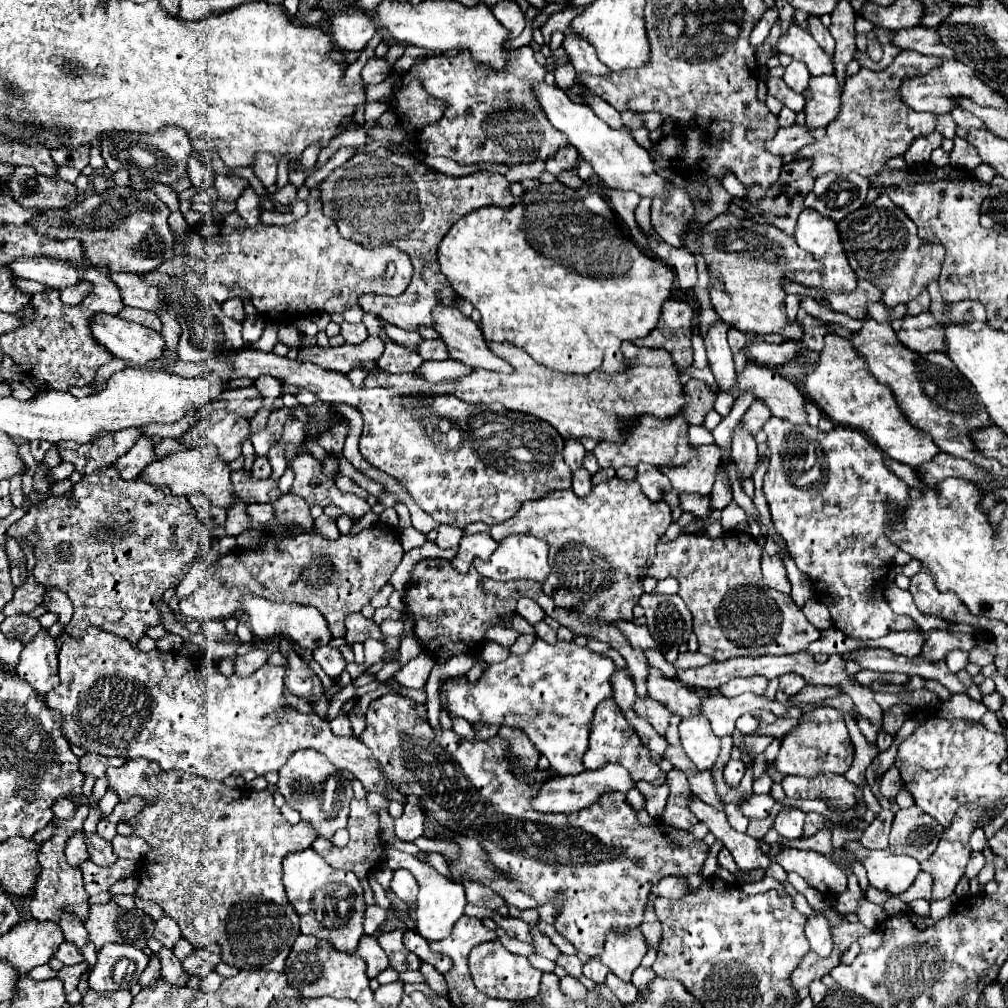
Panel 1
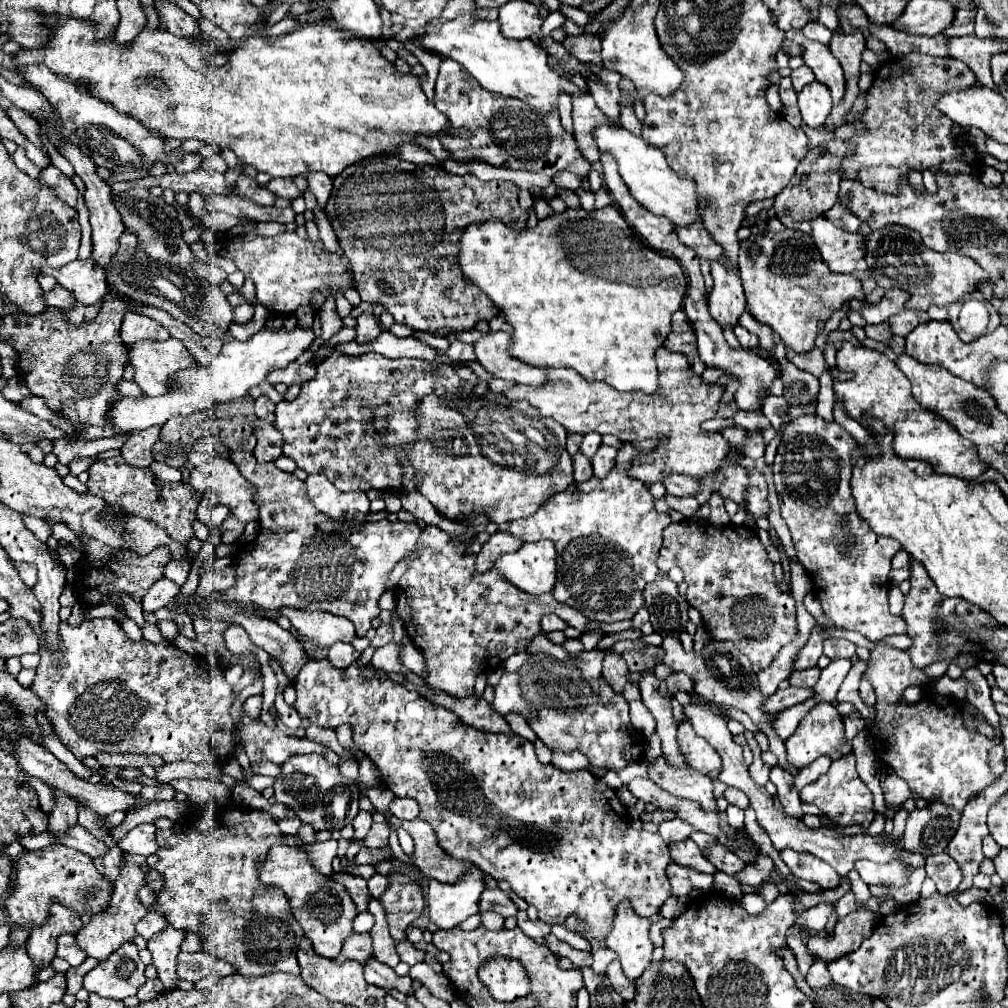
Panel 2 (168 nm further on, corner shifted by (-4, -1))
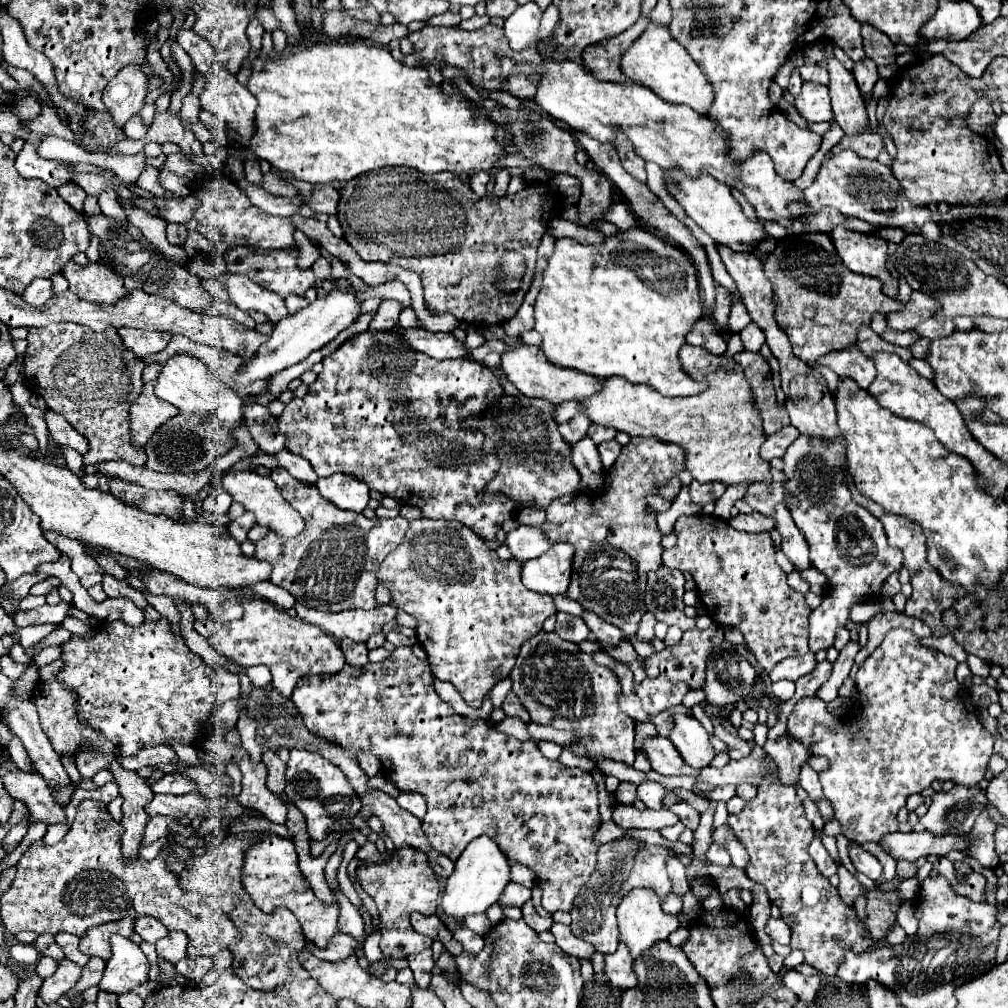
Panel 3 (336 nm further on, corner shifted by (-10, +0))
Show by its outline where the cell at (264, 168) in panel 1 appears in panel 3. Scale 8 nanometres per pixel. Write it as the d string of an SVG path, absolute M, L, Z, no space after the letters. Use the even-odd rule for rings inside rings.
M314 185L312 197L306 199L312 211L326 215L336 215L338 201L340 201L340 193L332 185Z

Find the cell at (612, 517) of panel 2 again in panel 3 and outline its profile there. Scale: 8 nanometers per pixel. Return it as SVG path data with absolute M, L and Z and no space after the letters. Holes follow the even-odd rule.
M632 437L632 441L622 447L616 465L608 471L602 491L566 495L554 499L546 509L548 515L542 525L546 535L576 547L574 573L566 595L622 629L624 637L638 631L638 623L646 613L646 573L662 565L662 533L656 525L656 517L646 511L646 495L656 493L656 483L666 483L678 475L684 469L684 461L686 451L678 445Z

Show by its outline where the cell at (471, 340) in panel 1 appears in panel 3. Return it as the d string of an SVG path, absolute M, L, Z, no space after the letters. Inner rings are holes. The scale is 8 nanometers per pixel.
M522 345L520 349L508 349L508 353L502 355L502 365L500 367L504 369L506 377L516 385L516 389L522 395L536 397L536 399L546 399L554 405L560 405L564 401L588 399L588 397L596 395L596 391L600 391L600 387L604 387L604 379L594 377L594 375L586 375L586 373L576 371L576 369L556 367L556 365L548 363L548 359L540 351L540 347L530 347L530 345Z

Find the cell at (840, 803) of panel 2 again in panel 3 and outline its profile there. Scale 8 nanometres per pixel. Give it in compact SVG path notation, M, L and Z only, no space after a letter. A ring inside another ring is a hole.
M892 629L886 639L882 641L882 645L860 665L858 673L856 673L856 679L860 679L860 685L856 685L860 689L860 695L862 699L854 703L854 709L852 713L856 715L852 719L852 723L846 725L846 721L842 721L836 729L826 729L824 731L814 731L812 735L812 753L814 755L822 755L828 759L828 769L819 773L819 780L823 787L823 793L828 797L828 801L832 803L834 811L836 811L836 821L842 825L842 833L850 839L850 841L856 841L856 843L876 843L880 845L880 839L884 835L890 835L890 833L896 833L898 831L897 814L904 805L906 805L906 797L914 795L914 793L922 793L924 789L928 789L932 785L932 781L936 779L942 779L942 781L954 781L956 785L978 785L982 779L984 779L984 771L986 771L986 765L990 761L990 755L992 755L992 747L994 747L994 739L992 735L982 727L978 715L976 715L976 707L972 705L972 697L970 697L970 691L966 687L962 687L958 681L956 681L956 675L954 675L954 669L956 669L956 659L952 657L946 657L944 653L936 651L936 649L930 649L930 647L924 647L920 643L918 637L914 637L912 631L908 629Z

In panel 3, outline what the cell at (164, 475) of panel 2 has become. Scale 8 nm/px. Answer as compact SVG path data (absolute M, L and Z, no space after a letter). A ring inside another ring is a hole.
M74 323L32 327L24 353L24 373L34 391L46 401L48 409L64 415L72 427L76 427L76 431L90 441L90 451L84 455L84 465L126 461L142 467L146 463L146 453L142 447L132 447L128 407L142 391L144 361L124 347L116 331L95 333L81 326L81 340L88 337L90 341L80 341L80 330Z

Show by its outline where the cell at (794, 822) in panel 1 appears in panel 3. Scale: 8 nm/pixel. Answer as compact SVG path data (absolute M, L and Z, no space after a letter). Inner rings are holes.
M786 733L786 735L778 737L778 739L768 739L766 745L764 745L764 751L778 763L782 783L790 785L790 787L796 787L800 767L810 757L808 747L804 747L804 743L800 743L798 739L792 739Z

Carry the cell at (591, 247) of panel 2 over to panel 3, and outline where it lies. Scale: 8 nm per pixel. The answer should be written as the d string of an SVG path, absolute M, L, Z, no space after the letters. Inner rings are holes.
M630 229L608 237L602 247L588 247L574 239L558 239L550 267L544 271L544 285L536 299L536 331L542 335L542 351L550 363L578 369L596 377L624 377L630 383L644 383L666 397L688 397L702 393L708 385L694 381L682 371L678 351L686 343L692 323L704 315L692 259L674 243L648 231ZM632 251L652 251L652 267L638 265Z

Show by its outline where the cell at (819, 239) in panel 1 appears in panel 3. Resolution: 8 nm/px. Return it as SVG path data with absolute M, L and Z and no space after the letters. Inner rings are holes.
M842 225L834 227L830 237L838 255L842 257L844 265L850 271L876 277L886 285L886 293L890 297L898 295L898 279L894 279L890 275L890 269L886 267L888 243L882 237L850 231ZM888 283L890 283L890 291L888 291Z

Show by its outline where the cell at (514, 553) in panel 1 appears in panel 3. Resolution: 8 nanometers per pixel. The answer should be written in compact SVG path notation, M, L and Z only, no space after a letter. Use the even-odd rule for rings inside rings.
M556 543L546 555L530 559L522 565L524 585L544 595L564 595L570 585L574 547L570 543Z

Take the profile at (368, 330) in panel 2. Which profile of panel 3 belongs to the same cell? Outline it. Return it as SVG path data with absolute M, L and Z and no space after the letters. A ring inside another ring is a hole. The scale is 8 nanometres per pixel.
M396 299L382 301L380 309L376 311L376 317L370 323L370 329L382 331L382 329L394 329L394 327L398 327L398 315L402 313L402 309L404 309L404 305L398 303Z

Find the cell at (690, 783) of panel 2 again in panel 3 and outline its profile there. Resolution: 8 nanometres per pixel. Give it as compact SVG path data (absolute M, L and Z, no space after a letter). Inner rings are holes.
M660 735L650 737L642 743L640 751L648 757L652 769L662 775L692 775L692 777L696 777L700 773L684 763L684 759L680 757L680 753L676 751L676 747L672 745L672 741L668 737L660 737Z

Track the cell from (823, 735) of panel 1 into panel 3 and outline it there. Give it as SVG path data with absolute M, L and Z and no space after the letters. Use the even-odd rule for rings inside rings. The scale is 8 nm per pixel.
M806 697L800 699L794 707L794 711L788 717L788 731L792 737L800 739L804 745L810 747L810 737L814 725L824 725L824 727L836 727L838 717L828 713L826 703L816 697Z

